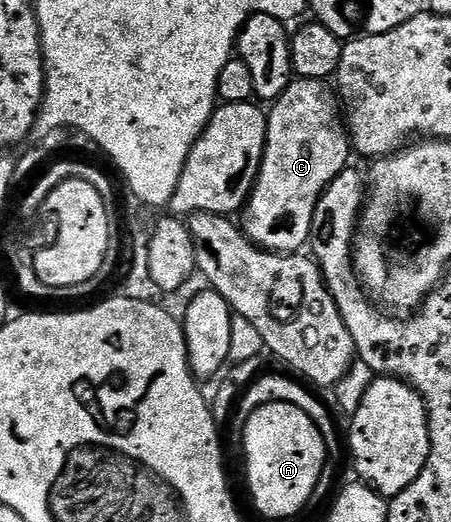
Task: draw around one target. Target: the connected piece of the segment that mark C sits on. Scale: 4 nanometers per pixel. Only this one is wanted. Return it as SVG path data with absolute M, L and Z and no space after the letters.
M296 78L295 80L292 80L289 88L287 88L286 91L280 95L278 100L270 106L271 111L269 109L266 116L266 143L263 147L262 159L257 167L257 174L259 173L259 175L256 183L254 181L245 206L241 211L239 225L242 232L248 237L248 240L251 240L260 248L267 249L274 253L293 255L302 250L300 248L306 243L306 241L308 244L314 230L315 207L318 205L319 198L326 192L326 188L331 184L331 181L335 179L338 174L343 173L350 164L349 155L352 156L353 147L350 143L350 136L346 131L346 126L341 112L341 105L336 92L332 88L330 90L326 85L327 83L320 78Z

